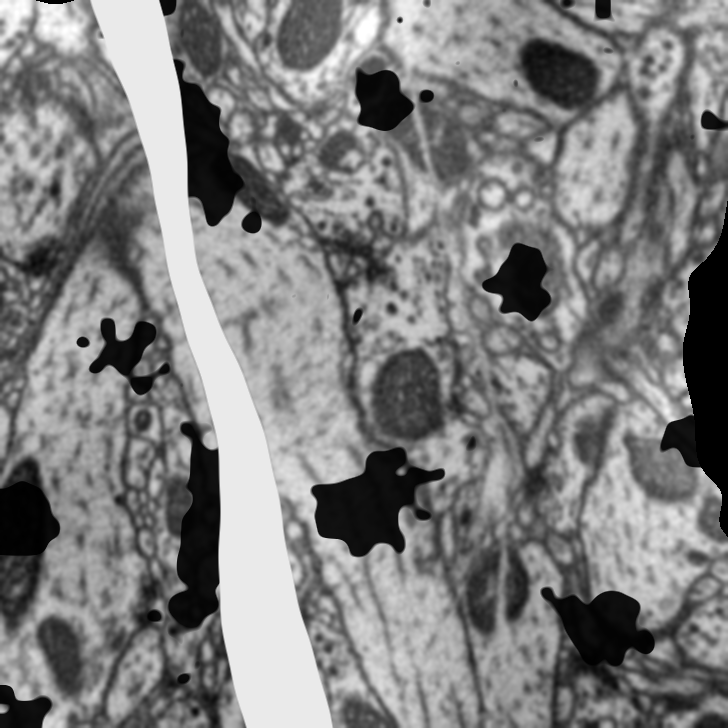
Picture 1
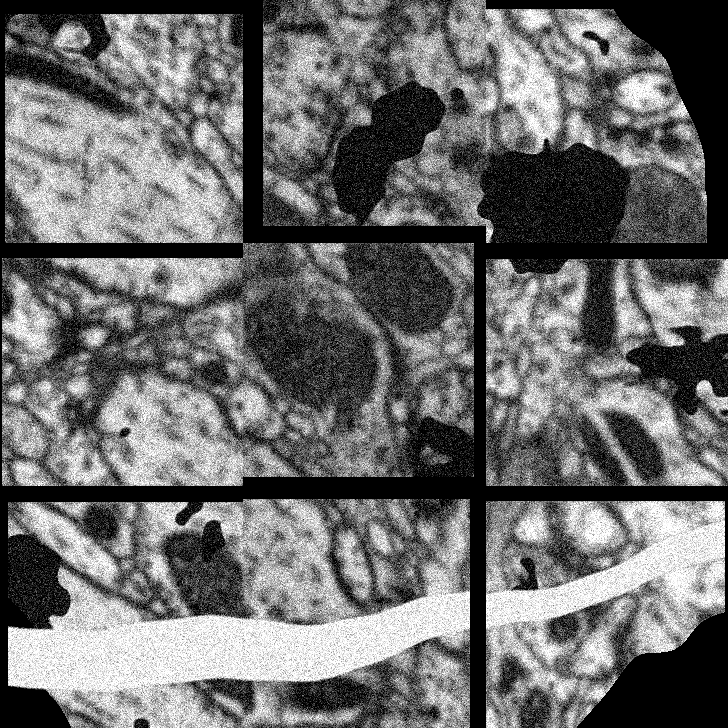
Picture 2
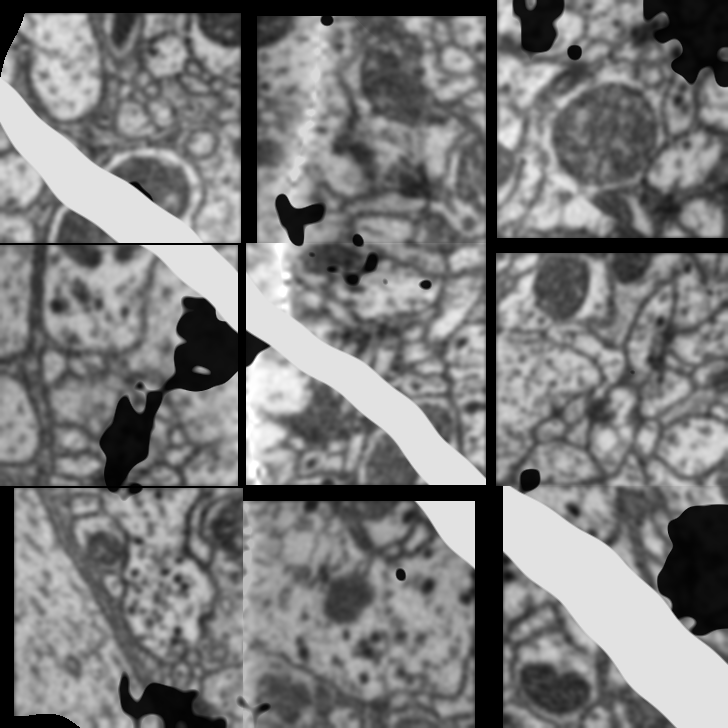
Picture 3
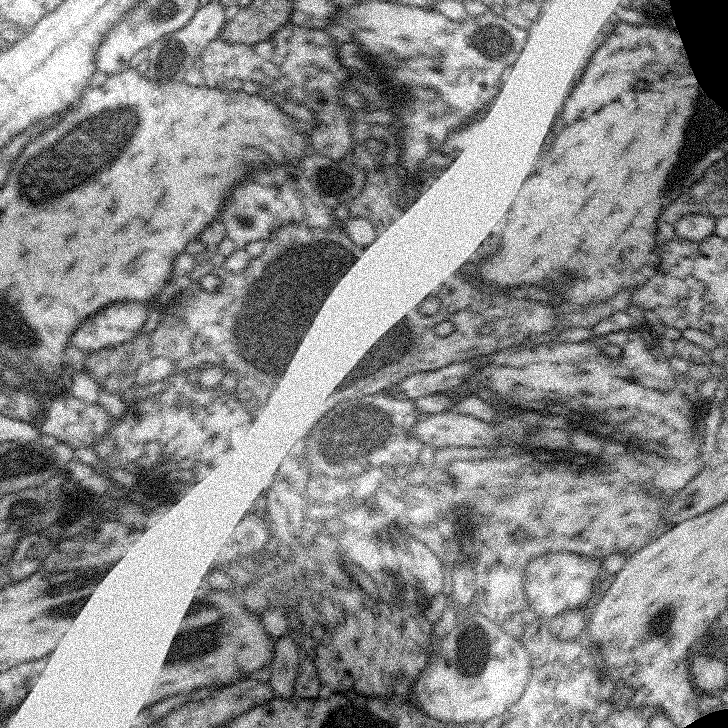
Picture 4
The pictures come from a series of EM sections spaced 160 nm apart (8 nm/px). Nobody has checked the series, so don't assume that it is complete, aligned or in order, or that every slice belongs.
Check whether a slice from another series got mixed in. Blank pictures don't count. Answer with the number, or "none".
3

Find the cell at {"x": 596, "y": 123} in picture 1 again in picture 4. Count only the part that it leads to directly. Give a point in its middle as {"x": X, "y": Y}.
{"x": 557, "y": 585}

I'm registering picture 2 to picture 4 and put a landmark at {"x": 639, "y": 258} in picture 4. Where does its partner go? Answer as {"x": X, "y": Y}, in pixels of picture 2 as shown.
{"x": 141, "y": 107}

